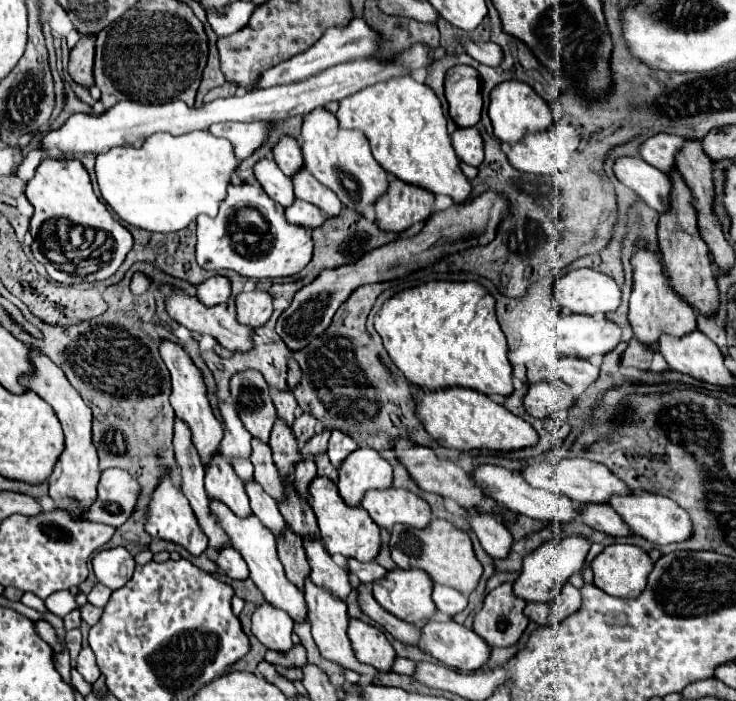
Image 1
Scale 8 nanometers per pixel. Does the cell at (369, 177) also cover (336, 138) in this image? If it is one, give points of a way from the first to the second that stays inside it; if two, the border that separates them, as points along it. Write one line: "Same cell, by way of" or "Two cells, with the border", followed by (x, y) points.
Same cell, by way of (361, 173)

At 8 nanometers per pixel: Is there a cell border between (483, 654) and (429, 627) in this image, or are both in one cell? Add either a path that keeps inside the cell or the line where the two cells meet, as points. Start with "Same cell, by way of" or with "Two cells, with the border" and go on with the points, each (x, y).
Same cell, by way of (453, 632)

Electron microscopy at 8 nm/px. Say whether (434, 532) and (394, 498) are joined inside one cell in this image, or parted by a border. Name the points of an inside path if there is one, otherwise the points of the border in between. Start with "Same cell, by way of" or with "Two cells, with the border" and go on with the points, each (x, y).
Two cells, with the border (390, 530), (397, 523), (423, 528), (431, 522), (433, 517)

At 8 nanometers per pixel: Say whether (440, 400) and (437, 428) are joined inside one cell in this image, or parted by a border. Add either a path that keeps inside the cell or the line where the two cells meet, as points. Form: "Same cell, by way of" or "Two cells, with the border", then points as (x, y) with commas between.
Same cell, by way of (437, 414)

